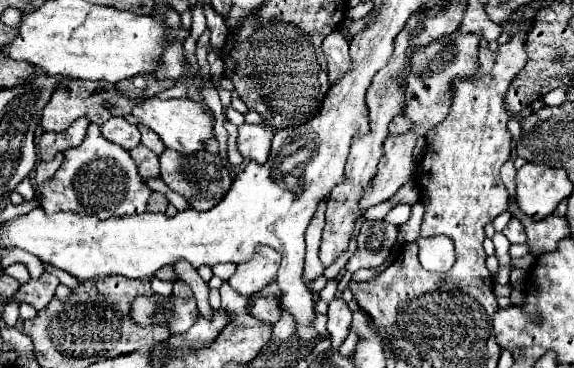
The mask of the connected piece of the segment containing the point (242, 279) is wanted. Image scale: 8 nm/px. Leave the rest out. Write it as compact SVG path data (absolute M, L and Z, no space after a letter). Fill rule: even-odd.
M257 246L251 260L241 262L237 272L227 280L233 290L243 294L245 298L257 294L257 290L265 288L277 276L281 256L267 246Z

